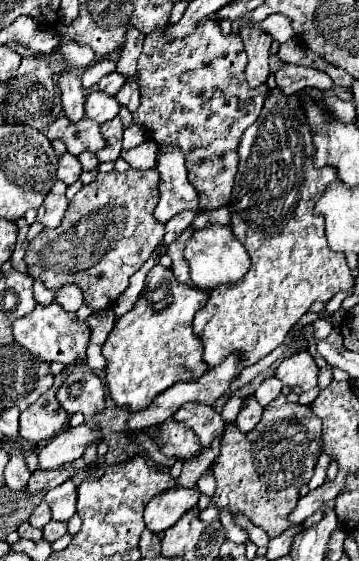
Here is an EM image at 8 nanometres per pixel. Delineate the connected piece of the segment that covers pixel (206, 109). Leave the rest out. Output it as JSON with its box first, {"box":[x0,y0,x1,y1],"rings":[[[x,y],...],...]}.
{"box":[132,19,268,209],"rings":[[[204,19],[198,29],[176,41],[164,41],[162,31],[150,33],[144,39],[142,55],[138,57],[138,77],[140,77],[140,107],[134,111],[132,123],[146,127],[148,137],[162,145],[174,145],[182,151],[188,169],[188,181],[194,185],[200,197],[200,209],[218,209],[228,205],[234,175],[238,167],[238,145],[242,133],[258,119],[262,103],[268,95],[268,85],[250,89],[244,79],[246,51],[240,35],[222,33],[216,21]]]}

